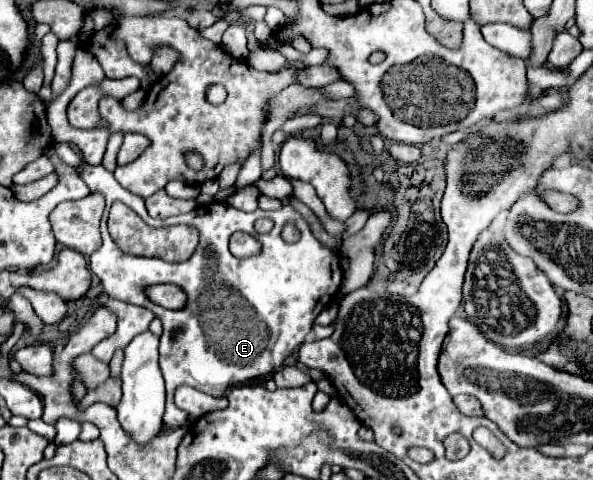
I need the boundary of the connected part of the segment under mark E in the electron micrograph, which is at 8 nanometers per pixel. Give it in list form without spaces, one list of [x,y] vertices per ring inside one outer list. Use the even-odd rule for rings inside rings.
[[[65,143],[57,145],[57,155],[67,165],[81,169],[79,177],[87,183],[87,187],[105,195],[107,199],[107,207],[101,219],[103,245],[89,259],[89,269],[99,277],[103,291],[113,299],[147,307],[155,313],[159,311],[155,317],[163,323],[159,369],[167,387],[167,407],[163,415],[163,423],[167,427],[189,427],[193,423],[193,417],[173,403],[173,393],[177,385],[190,385],[211,397],[223,397],[227,389],[237,383],[247,383],[251,379],[269,375],[271,371],[279,369],[283,361],[295,351],[295,347],[305,341],[313,327],[313,319],[333,301],[335,293],[339,291],[343,279],[339,255],[331,249],[325,249],[313,237],[309,225],[291,205],[285,205],[279,211],[257,209],[253,213],[245,213],[231,207],[229,203],[209,203],[191,213],[169,217],[165,221],[153,219],[145,209],[145,201],[139,195],[133,195],[131,191],[121,187],[115,181],[113,173],[109,173],[103,165],[85,163],[83,157]],[[115,201],[131,207],[151,227],[178,224],[195,227],[199,231],[199,245],[193,257],[183,263],[167,263],[159,259],[131,257],[119,253],[117,245],[107,233],[107,215],[109,207]],[[259,217],[271,217],[275,221],[271,233],[255,233],[253,223]],[[285,223],[295,223],[295,227],[301,231],[301,239],[297,243],[285,243],[281,239],[281,229],[285,227]],[[235,231],[247,231],[263,243],[259,263],[257,257],[237,259],[229,253],[229,237]],[[325,255],[329,255],[329,263],[325,263]],[[155,283],[173,283],[181,287],[187,293],[187,305],[179,311],[171,311],[151,303],[145,295],[145,287]]]

